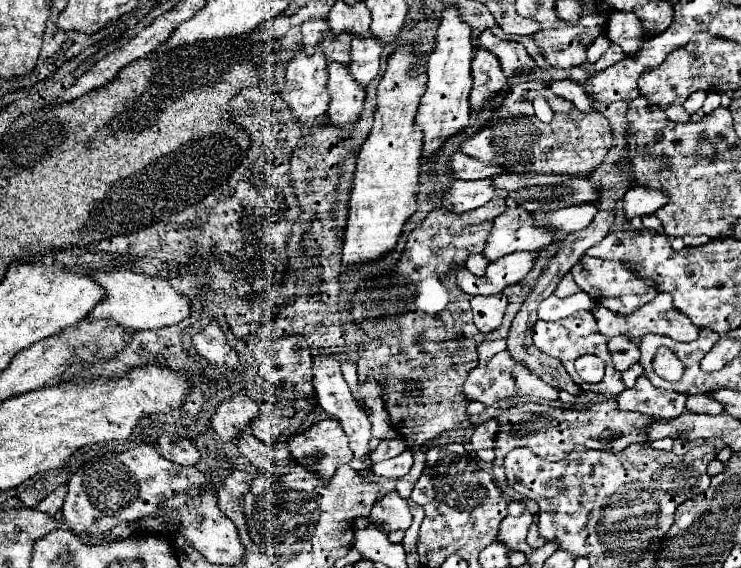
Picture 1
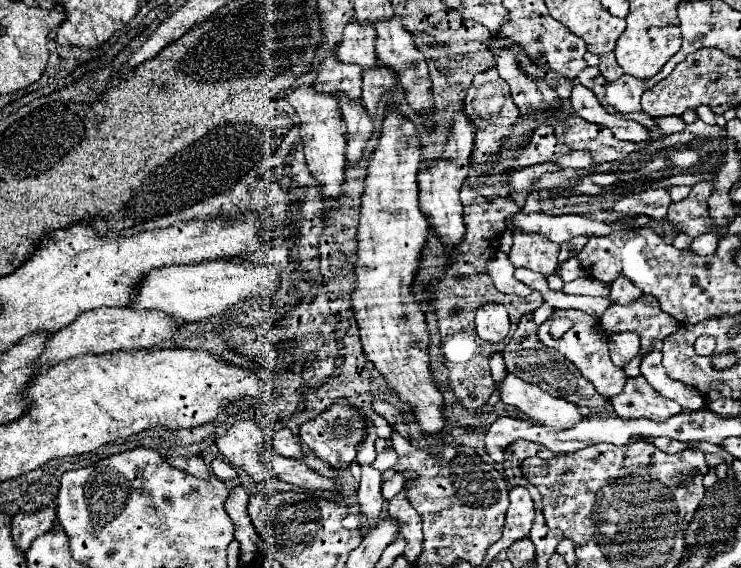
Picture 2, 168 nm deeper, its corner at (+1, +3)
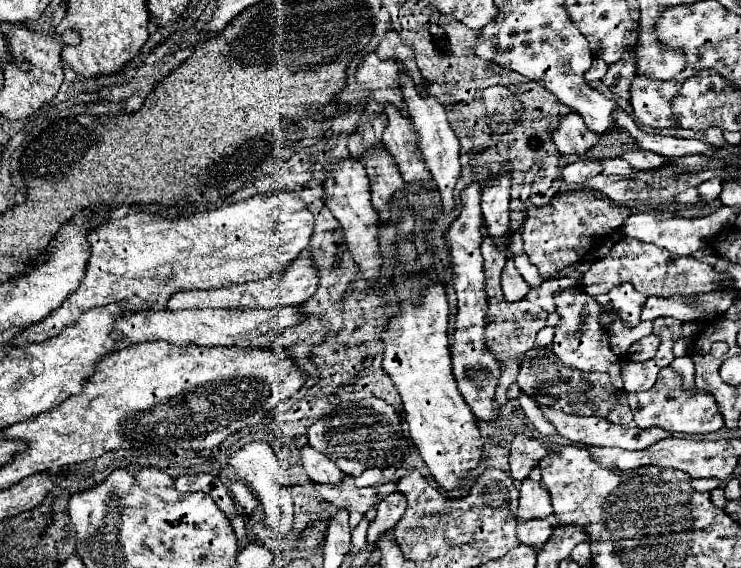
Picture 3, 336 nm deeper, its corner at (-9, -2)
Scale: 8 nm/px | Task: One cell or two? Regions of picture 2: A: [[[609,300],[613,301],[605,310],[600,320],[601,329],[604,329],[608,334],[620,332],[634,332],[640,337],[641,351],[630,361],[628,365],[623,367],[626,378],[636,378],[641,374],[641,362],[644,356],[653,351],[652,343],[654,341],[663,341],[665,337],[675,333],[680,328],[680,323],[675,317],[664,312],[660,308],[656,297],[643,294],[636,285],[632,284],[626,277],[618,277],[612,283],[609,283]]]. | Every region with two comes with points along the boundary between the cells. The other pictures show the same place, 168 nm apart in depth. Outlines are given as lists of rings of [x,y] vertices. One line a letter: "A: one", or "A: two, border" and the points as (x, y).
A: two, border (643, 294), (629, 304), (613, 303)

